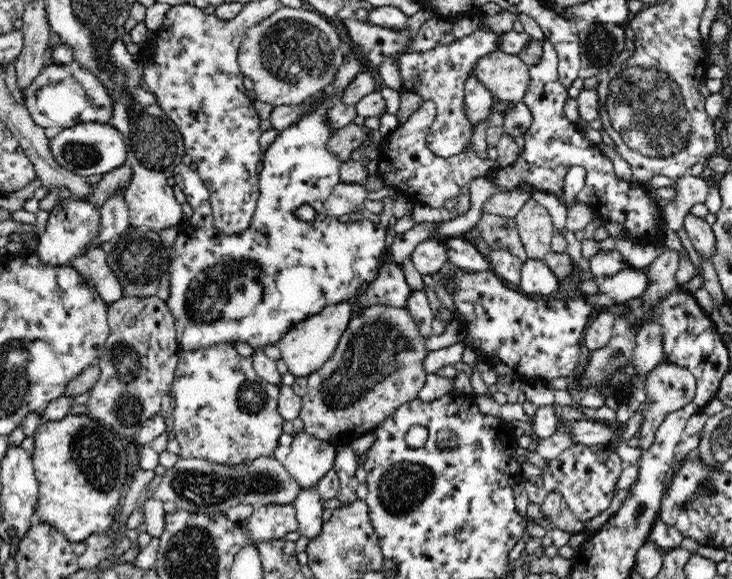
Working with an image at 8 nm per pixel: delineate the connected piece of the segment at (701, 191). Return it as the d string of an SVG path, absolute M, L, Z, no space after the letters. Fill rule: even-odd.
M686 174L675 182L675 196L661 210L662 218L668 228L682 230L683 220L694 204L705 204L710 194L709 183L702 177Z

